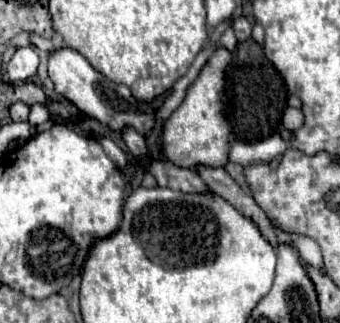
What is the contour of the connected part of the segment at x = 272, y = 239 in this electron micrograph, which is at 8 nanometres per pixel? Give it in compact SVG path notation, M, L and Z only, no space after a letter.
M200 167L198 169L198 175L204 179L204 183L216 193L220 195L222 199L226 199L232 207L236 207L244 217L248 217L250 221L256 223L256 227L260 229L262 237L274 247L278 249L280 241L274 233L274 227L270 225L268 217L264 215L264 211L254 203L252 195L242 189L224 169L210 169L210 167Z

